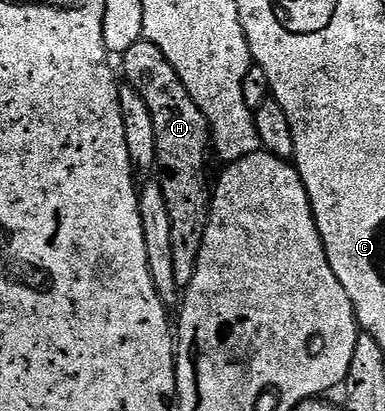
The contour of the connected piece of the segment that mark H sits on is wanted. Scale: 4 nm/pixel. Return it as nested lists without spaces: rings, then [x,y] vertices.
[[[142,38],[120,57],[119,68],[125,71],[124,83],[138,92],[147,104],[154,122],[156,167],[161,168],[159,183],[163,198],[167,198],[167,210],[171,210],[171,255],[175,257],[175,282],[184,286],[191,282],[195,266],[199,262],[199,250],[203,246],[205,227],[209,221],[211,180],[205,177],[205,155],[211,152],[209,123],[195,106],[187,86],[179,82],[179,74],[163,58],[163,50]]]

